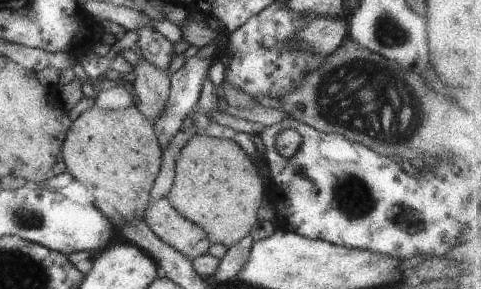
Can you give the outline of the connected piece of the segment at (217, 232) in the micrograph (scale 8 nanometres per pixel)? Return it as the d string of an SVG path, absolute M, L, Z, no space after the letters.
M198 132L175 161L175 178L166 197L176 212L202 228L211 243L231 247L249 235L258 222L258 210L267 190L254 162L236 141Z

